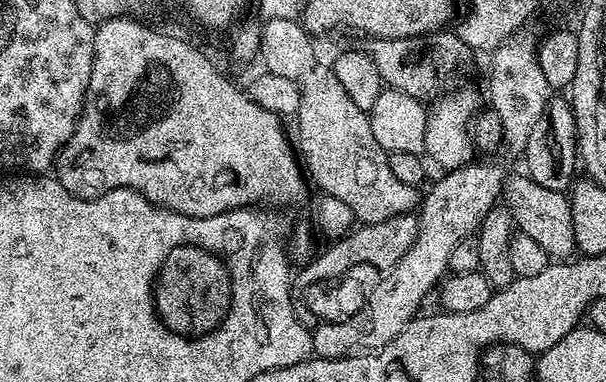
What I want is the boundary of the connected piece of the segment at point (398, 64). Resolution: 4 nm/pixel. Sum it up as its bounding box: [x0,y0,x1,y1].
[369,31,473,103]

